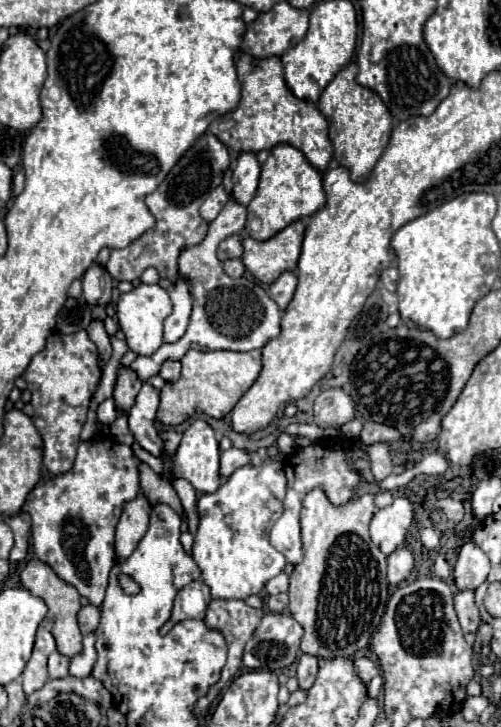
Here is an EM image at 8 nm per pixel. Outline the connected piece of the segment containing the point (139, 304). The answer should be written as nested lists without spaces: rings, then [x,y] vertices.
[[[139,284],[131,292],[123,294],[117,302],[117,322],[125,334],[129,350],[137,356],[151,356],[163,344],[163,320],[171,314],[173,306],[169,294],[159,284]]]

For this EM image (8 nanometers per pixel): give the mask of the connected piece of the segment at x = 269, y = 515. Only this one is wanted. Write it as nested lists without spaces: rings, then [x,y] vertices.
[[[271,446],[267,462],[237,468],[217,492],[199,496],[199,530],[193,544],[193,560],[201,570],[203,582],[211,588],[211,598],[245,600],[251,594],[259,594],[287,564],[285,556],[269,542],[269,530],[283,514],[287,488],[283,464],[273,460],[275,454],[277,446]]]

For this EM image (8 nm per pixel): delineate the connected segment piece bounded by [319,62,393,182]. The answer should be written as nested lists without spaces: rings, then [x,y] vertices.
[[[349,62],[323,90],[319,98],[319,110],[325,114],[329,122],[329,138],[333,142],[335,160],[341,166],[349,168],[353,182],[365,182],[371,176],[377,160],[381,158],[389,142],[393,118],[383,100],[379,98],[379,94],[357,84],[357,72],[357,64]]]

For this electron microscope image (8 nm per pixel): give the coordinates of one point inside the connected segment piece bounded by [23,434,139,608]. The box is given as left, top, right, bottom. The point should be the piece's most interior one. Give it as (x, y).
(73, 517)

